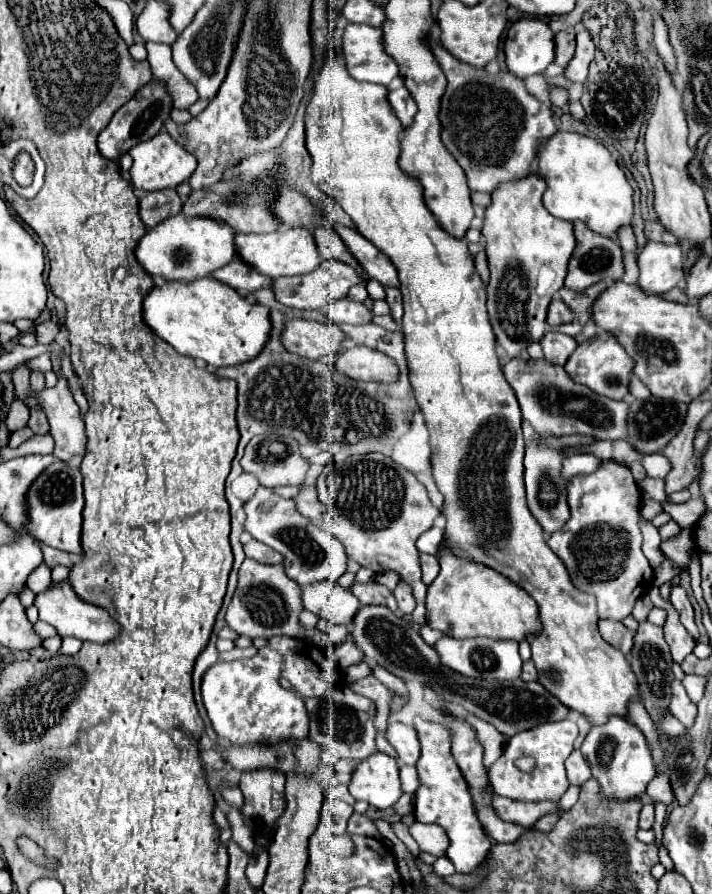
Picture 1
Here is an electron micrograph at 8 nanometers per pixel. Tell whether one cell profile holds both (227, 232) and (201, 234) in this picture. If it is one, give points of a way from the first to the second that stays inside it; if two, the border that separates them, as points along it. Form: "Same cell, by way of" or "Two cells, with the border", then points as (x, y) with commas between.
Same cell, by way of (214, 235)

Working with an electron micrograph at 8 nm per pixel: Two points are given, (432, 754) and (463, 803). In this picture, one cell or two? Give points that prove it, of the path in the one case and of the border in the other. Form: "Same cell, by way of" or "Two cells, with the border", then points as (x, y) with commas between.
Same cell, by way of (459, 793)

